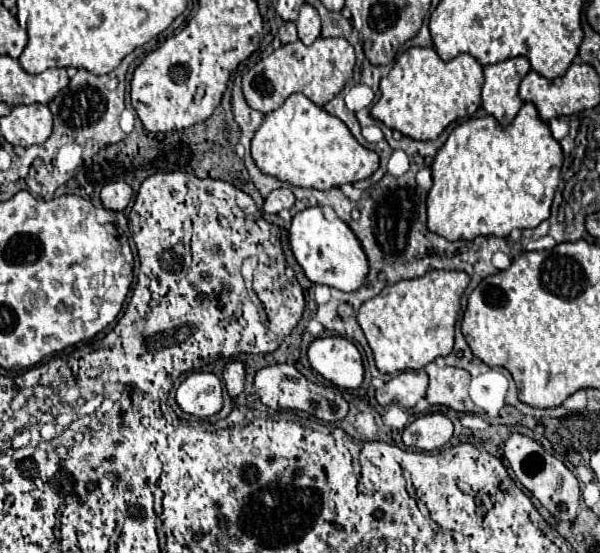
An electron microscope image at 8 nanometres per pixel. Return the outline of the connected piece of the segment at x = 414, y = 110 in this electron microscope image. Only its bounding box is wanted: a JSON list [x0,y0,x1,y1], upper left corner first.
[371,47,483,141]

